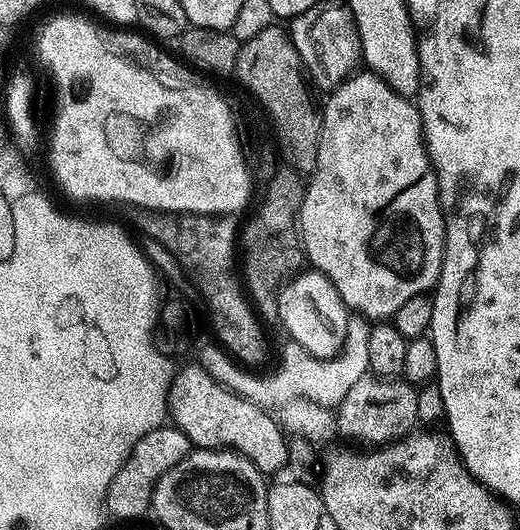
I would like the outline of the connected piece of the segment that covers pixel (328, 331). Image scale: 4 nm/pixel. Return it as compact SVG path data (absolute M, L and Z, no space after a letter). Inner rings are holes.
M302 271L291 281L281 286L277 295L279 303L279 325L289 332L288 340L305 349L312 357L328 361L345 348L347 323L351 313L345 308L339 291L335 291L333 280L316 271Z

